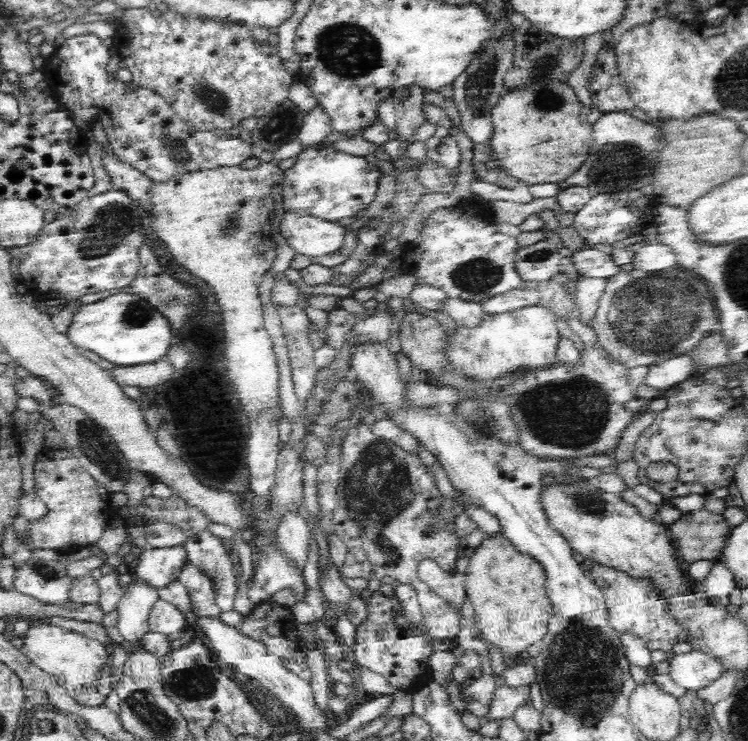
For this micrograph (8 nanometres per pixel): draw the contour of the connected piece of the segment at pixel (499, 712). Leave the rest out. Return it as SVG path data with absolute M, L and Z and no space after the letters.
M505 684L499 686L492 695L487 720L500 718L513 718L516 709L530 697L530 685L516 690Z

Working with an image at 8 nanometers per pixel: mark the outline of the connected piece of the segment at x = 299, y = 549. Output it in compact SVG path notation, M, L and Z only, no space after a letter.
M297 511L286 512L281 517L275 534L279 546L287 552L289 560L295 562L299 568L305 566L308 560L311 534L308 524L308 520Z

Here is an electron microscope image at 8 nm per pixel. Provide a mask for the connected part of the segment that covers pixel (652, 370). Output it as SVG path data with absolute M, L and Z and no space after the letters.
M688 353L668 357L662 363L649 367L649 371L644 377L644 383L650 388L664 393L666 390L680 384L680 382L695 376L696 374L692 372L694 367L695 363Z

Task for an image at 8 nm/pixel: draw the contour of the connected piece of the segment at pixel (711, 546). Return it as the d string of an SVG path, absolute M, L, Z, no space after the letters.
M706 509L684 513L678 523L667 528L675 548L688 563L718 560L731 536L730 526L723 514Z

